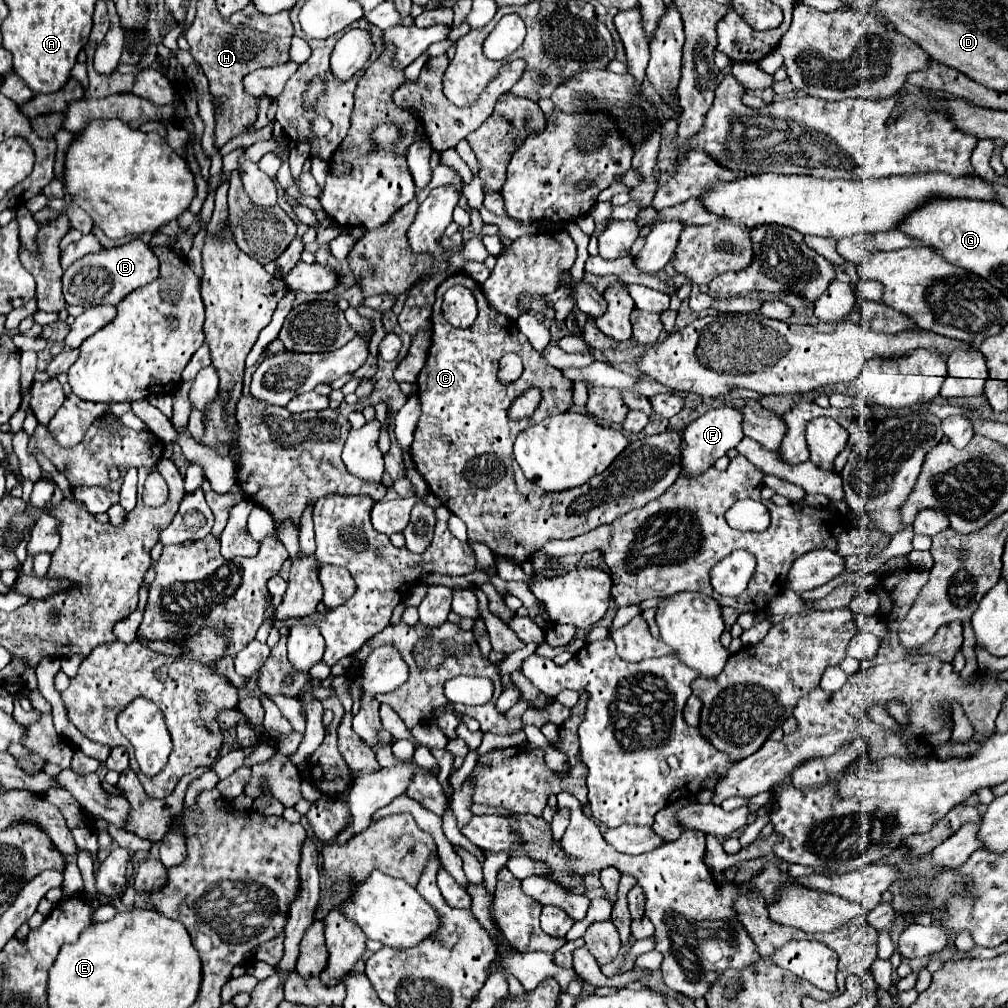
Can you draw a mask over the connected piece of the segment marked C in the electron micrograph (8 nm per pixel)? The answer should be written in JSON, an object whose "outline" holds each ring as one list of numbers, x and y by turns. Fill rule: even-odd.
{"outline":[[463,271,439,285,431,321,431,349,417,379,417,395,423,413,415,429,411,459,415,467,421,469,429,489,453,515,465,521,469,543,485,543,493,555,523,565,547,541,577,537,599,525,611,523,613,519,657,499,677,481,681,473,681,437,677,431,667,431,631,441,601,475,595,475,585,485,561,493,543,493,539,501,529,501,517,491,511,467,511,447,515,437,529,425,535,425,549,415,569,411,573,405,573,383,561,369,545,363,541,353,533,349,513,319,489,307,479,283],[451,285,469,287,477,299,479,317,471,329,459,329,445,323,441,291,447,291],[507,353,519,353,523,359,521,377,509,385,497,381,499,361],[529,387,539,387,543,391,539,411,529,419,511,421,507,417,511,401]]}

